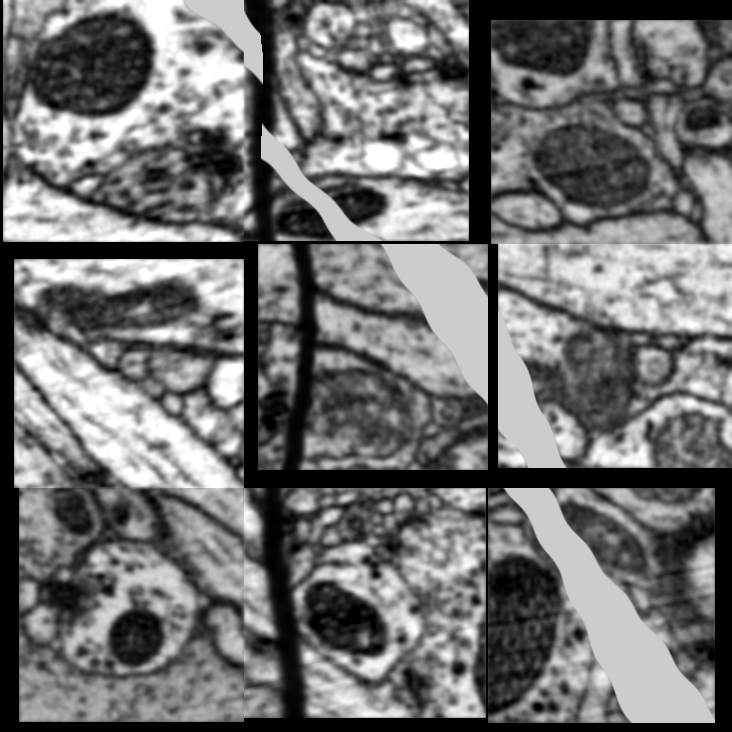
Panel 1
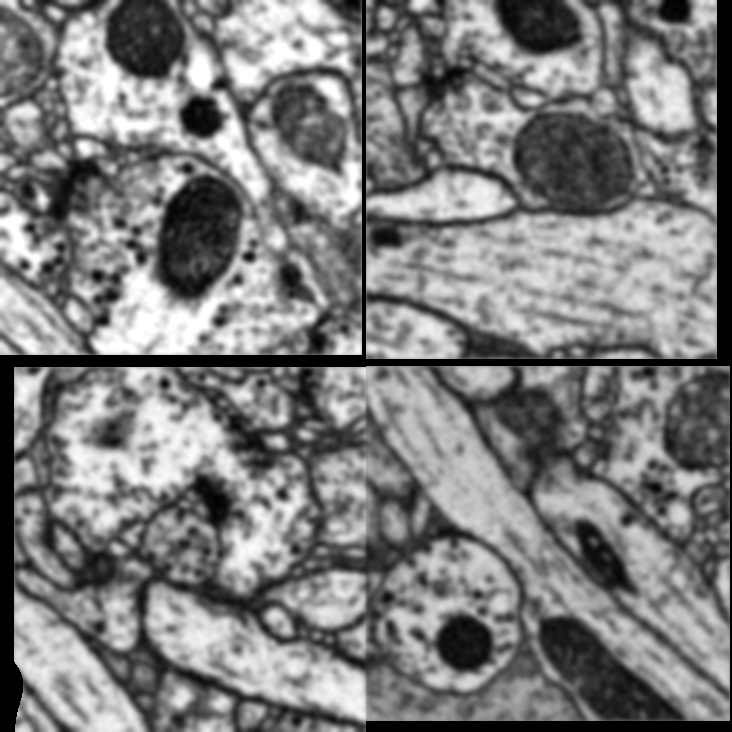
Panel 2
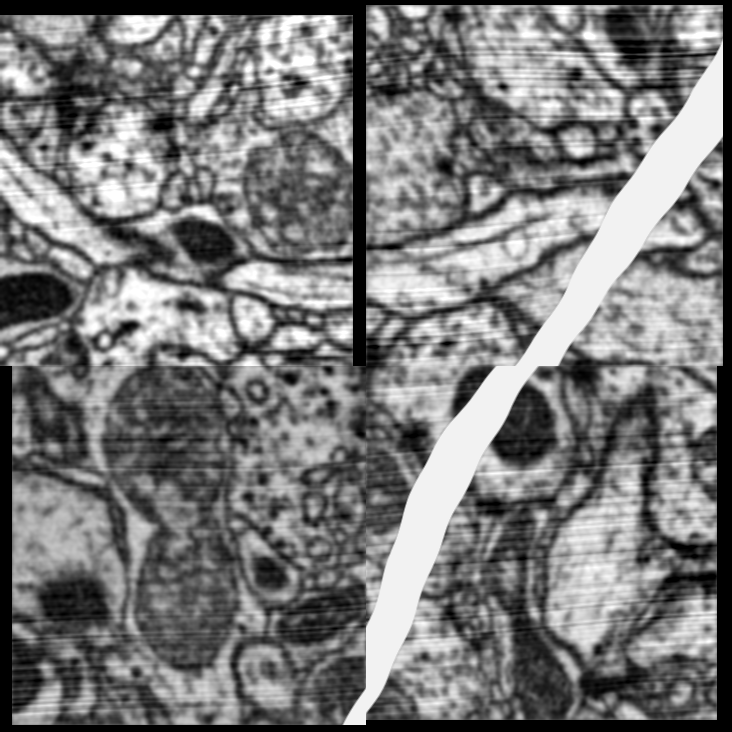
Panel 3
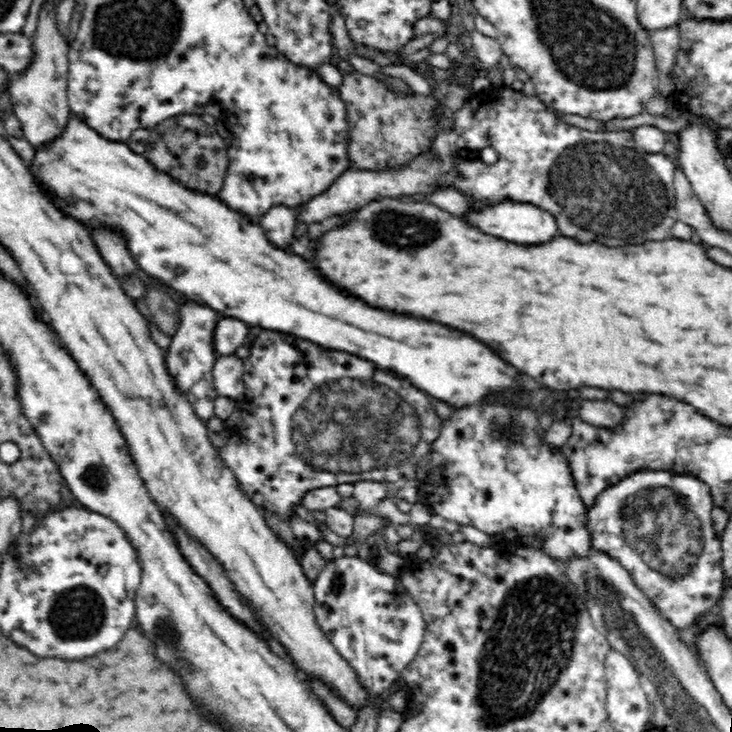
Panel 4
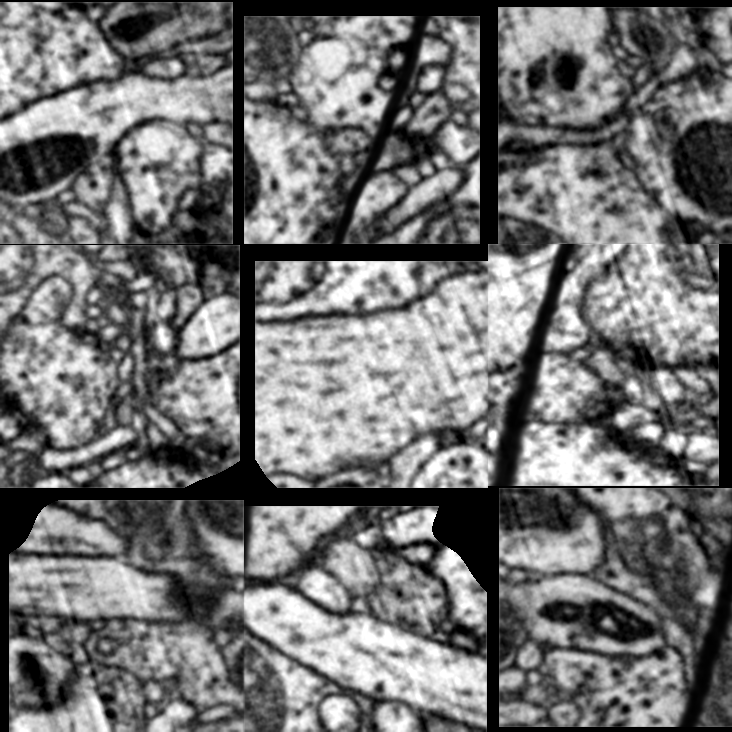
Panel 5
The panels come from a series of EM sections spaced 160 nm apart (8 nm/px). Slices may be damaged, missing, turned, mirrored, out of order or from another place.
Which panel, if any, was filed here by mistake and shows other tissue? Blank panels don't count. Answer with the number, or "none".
none

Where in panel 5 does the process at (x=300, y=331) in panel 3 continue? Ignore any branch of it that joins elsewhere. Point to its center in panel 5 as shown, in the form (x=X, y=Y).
(x=434, y=111)

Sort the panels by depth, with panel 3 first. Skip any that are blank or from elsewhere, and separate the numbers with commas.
3, 5, 2, 4, 1

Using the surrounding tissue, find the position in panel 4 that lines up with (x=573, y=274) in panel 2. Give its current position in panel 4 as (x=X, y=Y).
(x=597, y=309)

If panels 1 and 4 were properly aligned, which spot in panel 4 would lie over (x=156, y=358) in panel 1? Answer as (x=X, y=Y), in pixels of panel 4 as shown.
(x=162, y=301)

